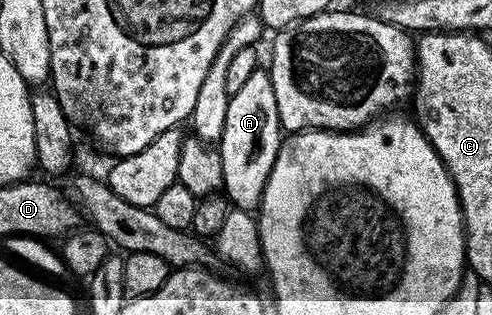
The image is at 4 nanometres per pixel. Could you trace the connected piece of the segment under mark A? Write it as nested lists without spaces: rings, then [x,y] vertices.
[[[259,69],[247,77],[239,93],[229,96],[227,121],[219,140],[223,161],[223,194],[234,208],[250,213],[260,208],[263,189],[282,142],[283,128],[275,105],[275,89],[268,70]]]

